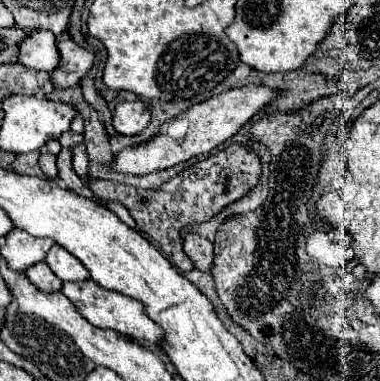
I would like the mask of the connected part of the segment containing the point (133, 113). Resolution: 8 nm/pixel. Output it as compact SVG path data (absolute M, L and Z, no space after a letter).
M141 100L119 102L113 112L113 128L125 136L139 134L149 124L149 120L151 112Z

